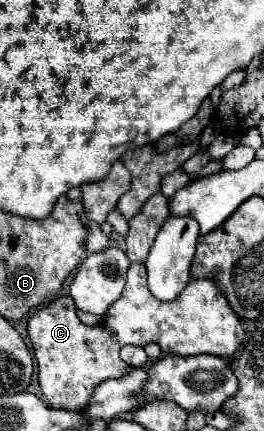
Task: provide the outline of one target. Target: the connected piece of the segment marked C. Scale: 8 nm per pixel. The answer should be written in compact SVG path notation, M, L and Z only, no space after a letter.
M144 264L130 266L122 298L110 306L98 326L82 324L72 298L60 296L30 318L28 334L38 360L38 382L48 404L56 410L74 412L80 412L88 404L100 382L120 378L132 369L120 361L120 348L126 344L146 346L148 342L156 342L164 354L212 354L230 358L244 342L240 318L212 280L192 280L178 300L158 302L146 286Z

